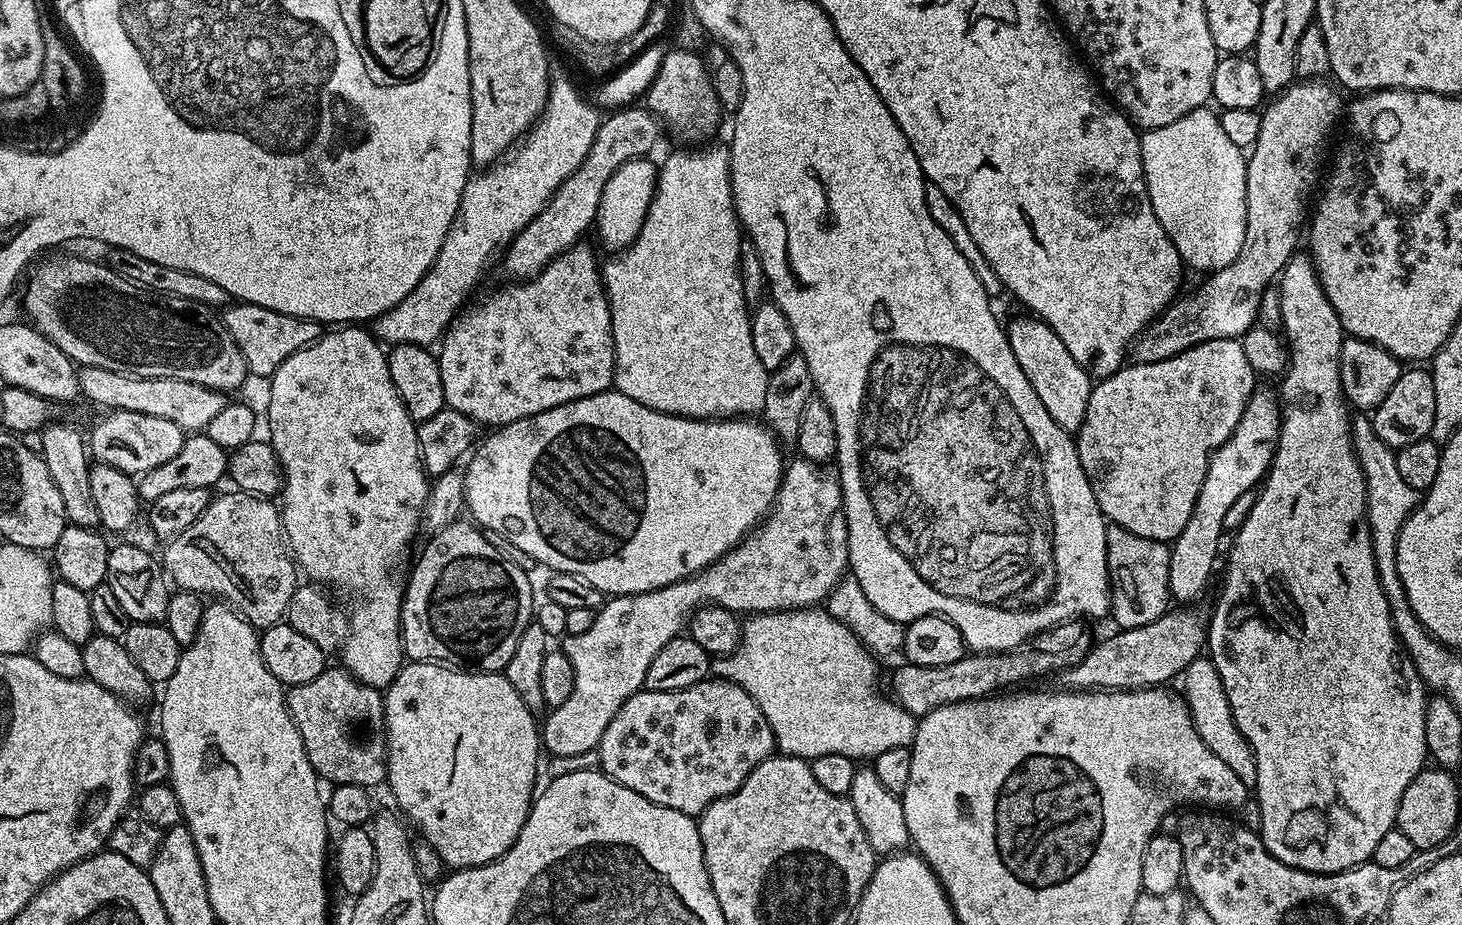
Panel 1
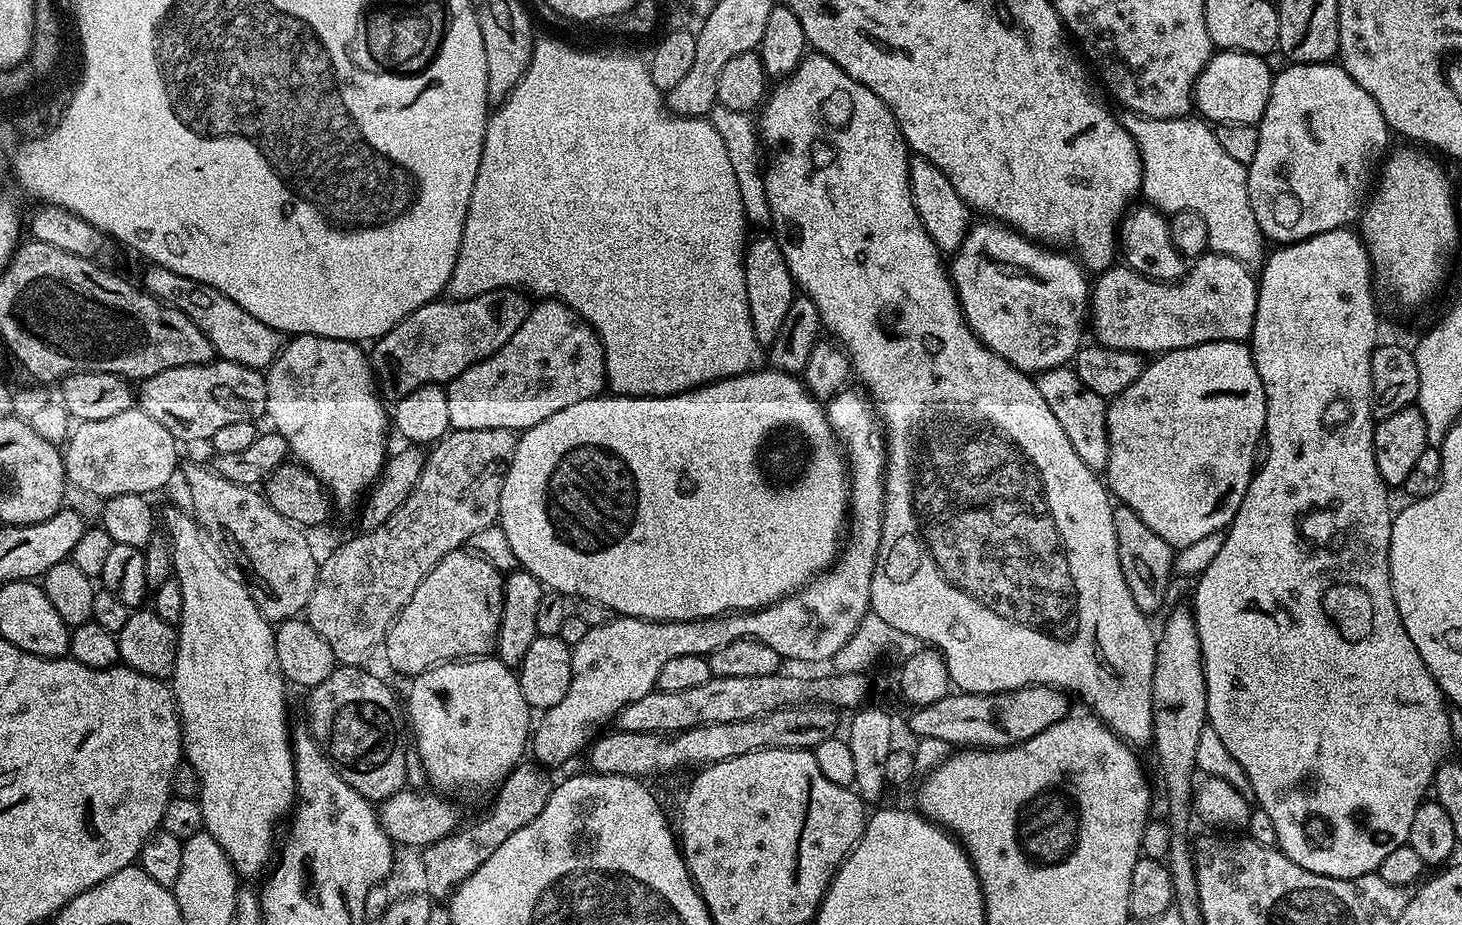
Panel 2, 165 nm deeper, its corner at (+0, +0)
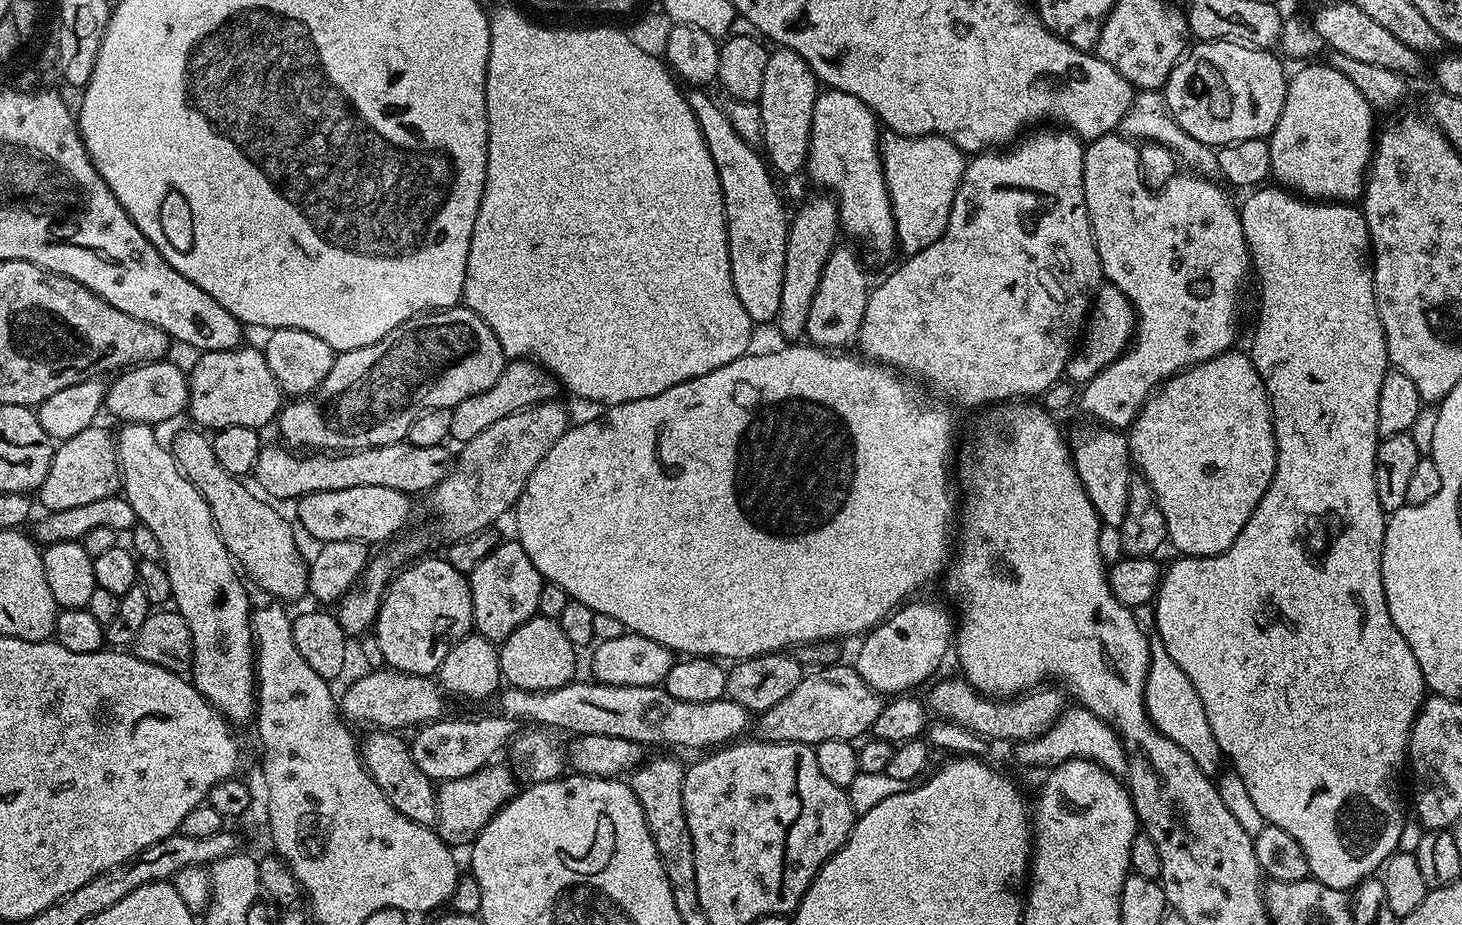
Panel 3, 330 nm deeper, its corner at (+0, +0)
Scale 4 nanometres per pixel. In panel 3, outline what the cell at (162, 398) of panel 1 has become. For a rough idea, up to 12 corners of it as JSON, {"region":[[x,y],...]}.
{"region":[[259,347],[202,352],[193,425],[263,429],[282,407]]}

